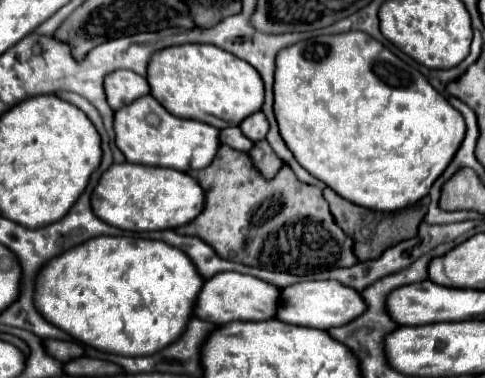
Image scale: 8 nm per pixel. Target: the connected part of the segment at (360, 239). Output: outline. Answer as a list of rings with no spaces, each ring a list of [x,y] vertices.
[[[325,188],[323,190],[323,196],[325,200],[329,202],[331,206],[331,214],[335,218],[335,222],[347,232],[351,234],[353,242],[355,242],[355,256],[359,260],[373,260],[373,258],[379,258],[383,254],[383,250],[391,248],[393,244],[401,242],[401,240],[407,240],[407,238],[413,238],[417,234],[417,226],[419,222],[423,220],[425,216],[425,204],[419,202],[415,206],[409,206],[405,210],[395,210],[395,212],[375,212],[375,210],[367,210],[367,208],[361,208],[361,206],[355,206],[351,204],[349,200],[341,198],[339,194],[335,194],[331,188]]]

